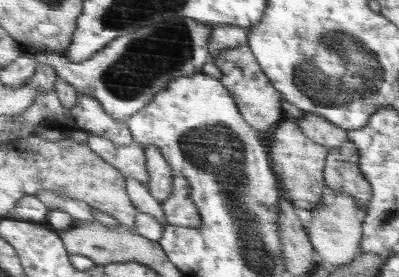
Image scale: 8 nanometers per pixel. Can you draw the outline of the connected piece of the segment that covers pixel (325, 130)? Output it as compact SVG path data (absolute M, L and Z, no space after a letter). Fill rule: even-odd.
M303 111L303 113L304 118L294 119L294 121L302 127L302 131L311 140L329 149L340 147L342 143L347 141L347 131L345 129L330 123L327 119L315 113L309 111Z

